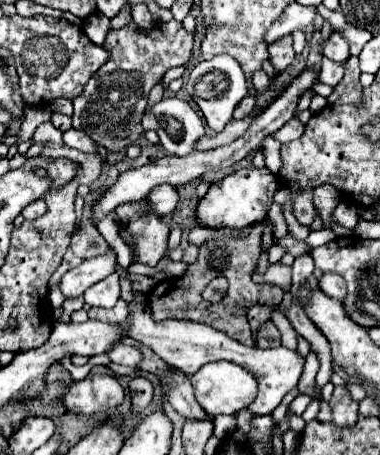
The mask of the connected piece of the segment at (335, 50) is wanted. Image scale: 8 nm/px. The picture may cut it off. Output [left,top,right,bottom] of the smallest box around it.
[323,33,349,63]

